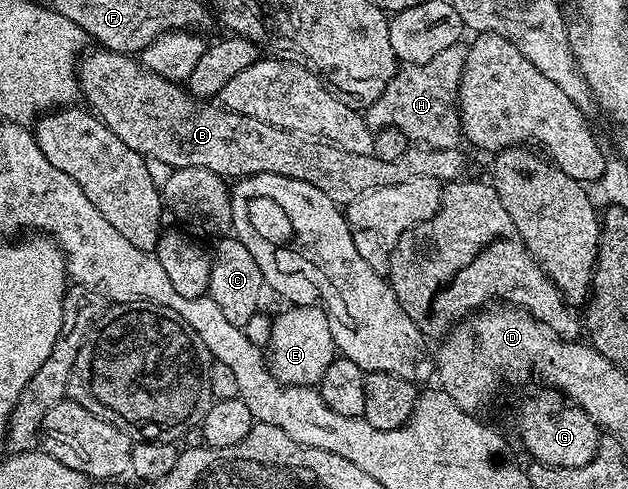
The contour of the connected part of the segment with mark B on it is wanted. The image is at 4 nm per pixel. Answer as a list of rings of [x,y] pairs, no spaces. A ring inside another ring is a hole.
[[[95,50],[91,55],[83,54],[78,63],[81,98],[90,102],[89,110],[125,145],[147,161],[163,163],[166,169],[199,167],[230,181],[264,173],[283,175],[316,185],[324,197],[339,205],[356,201],[356,197],[372,189],[396,185],[412,177],[457,181],[467,174],[466,159],[458,147],[436,149],[414,145],[396,161],[380,161],[372,153],[348,153],[334,143],[285,131],[239,111],[199,105],[179,84],[152,73],[133,54]]]

